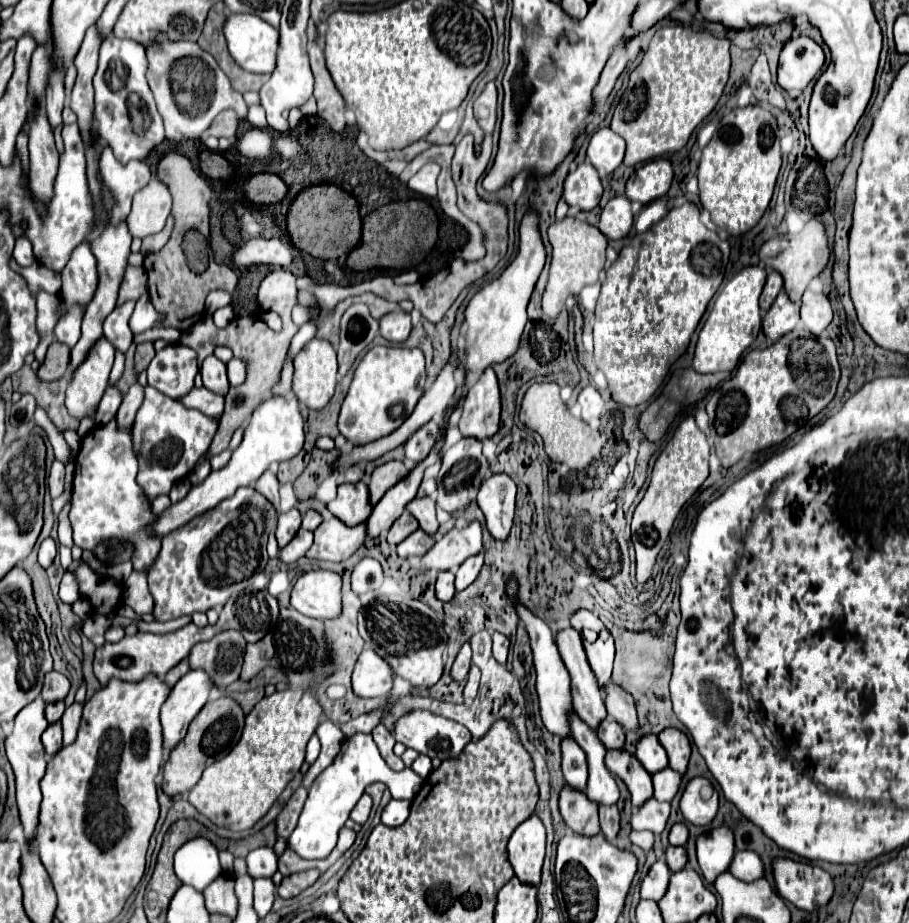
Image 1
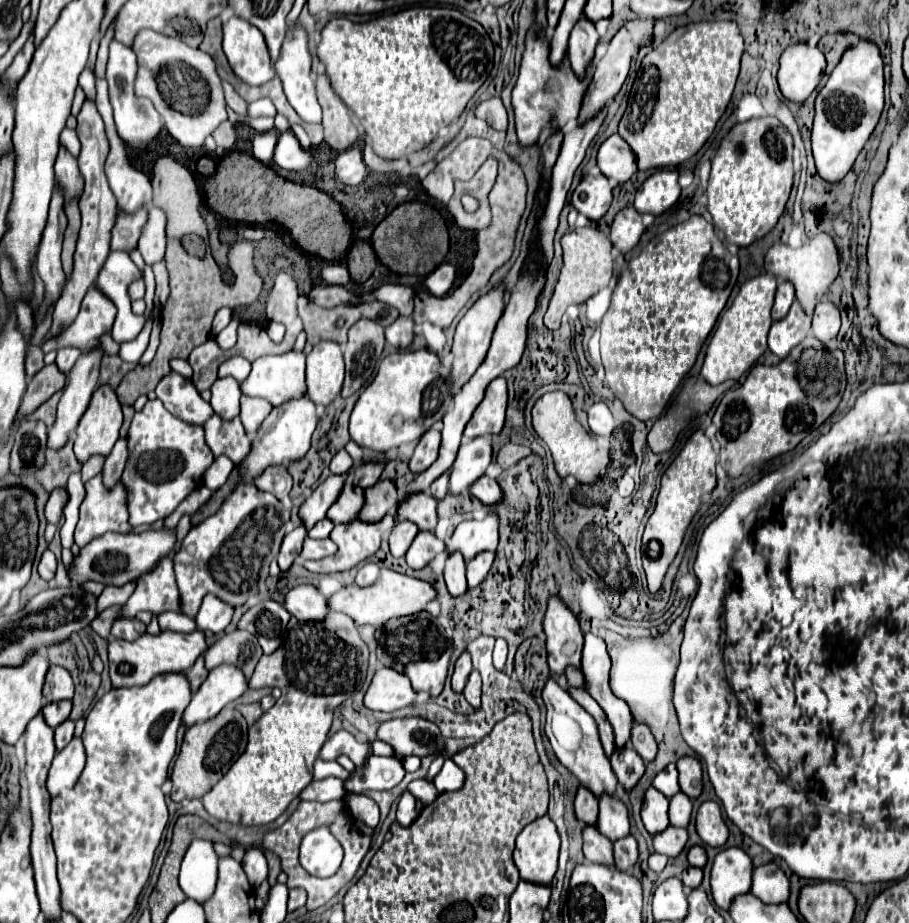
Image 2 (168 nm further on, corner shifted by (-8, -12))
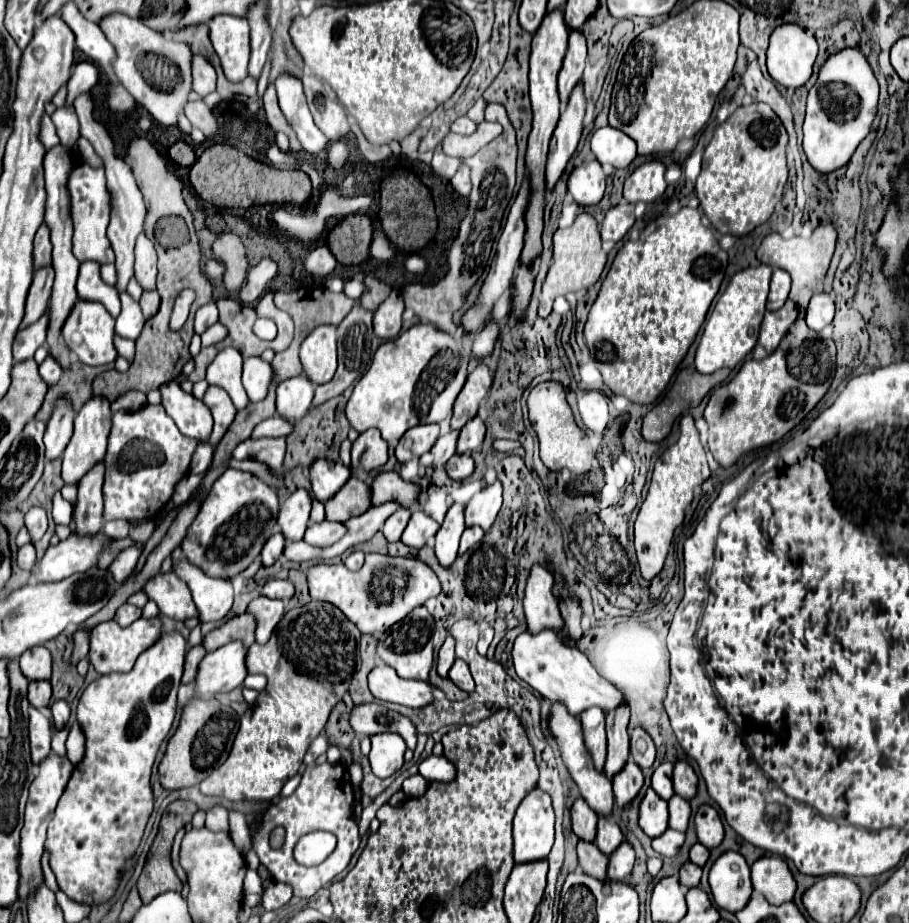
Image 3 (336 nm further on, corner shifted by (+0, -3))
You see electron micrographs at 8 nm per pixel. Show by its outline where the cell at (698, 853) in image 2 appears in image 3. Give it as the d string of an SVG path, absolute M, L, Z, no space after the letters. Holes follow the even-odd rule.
M696 843L696 845L690 849L690 861L696 863L696 865L700 865L700 867L706 865L708 857L710 857L710 851L708 851L704 845L700 845L700 843Z

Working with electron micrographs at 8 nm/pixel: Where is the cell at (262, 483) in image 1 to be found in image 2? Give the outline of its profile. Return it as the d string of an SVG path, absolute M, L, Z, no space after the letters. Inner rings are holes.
M276 466L276 468L268 468L262 476L258 476L254 484L258 490L270 492L280 502L284 502L284 500L288 500L288 494L292 488L292 478L286 472L286 466Z

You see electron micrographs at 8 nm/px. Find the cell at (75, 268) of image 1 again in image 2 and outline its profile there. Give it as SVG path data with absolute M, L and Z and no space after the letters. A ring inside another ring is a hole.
M94 284L94 288L88 288L88 292L82 300L80 312L78 312L76 320L70 324L70 328L60 338L48 340L41 347L42 352L48 354L50 350L58 350L62 346L78 346L82 350L100 346L98 338L102 334L110 332L114 316L116 316L116 306Z

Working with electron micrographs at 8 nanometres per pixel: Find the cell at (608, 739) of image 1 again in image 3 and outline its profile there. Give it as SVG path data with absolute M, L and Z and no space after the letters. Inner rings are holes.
M630 759L628 767L624 767L624 771L620 771L620 775L616 775L616 779L612 783L614 783L616 805L626 807L640 793L642 785L644 785L644 777L642 777L640 767L636 767L636 763L632 763L632 759Z

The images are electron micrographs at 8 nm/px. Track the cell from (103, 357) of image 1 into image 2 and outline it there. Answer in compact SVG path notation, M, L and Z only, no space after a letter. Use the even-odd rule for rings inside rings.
M102 384L94 390L92 400L78 422L74 452L80 462L86 462L92 454L108 456L118 440L122 426L122 408L116 392Z

